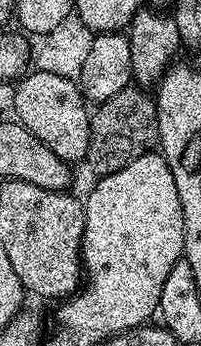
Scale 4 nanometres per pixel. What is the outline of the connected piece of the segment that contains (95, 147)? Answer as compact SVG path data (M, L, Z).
M127 87L116 93L110 99L101 102L92 112L90 117L89 151L86 156L93 171L97 176L106 176L124 168L134 158L151 152L158 145L158 110L153 98L143 94L143 90L136 87Z

